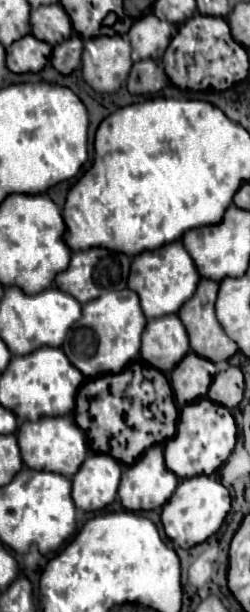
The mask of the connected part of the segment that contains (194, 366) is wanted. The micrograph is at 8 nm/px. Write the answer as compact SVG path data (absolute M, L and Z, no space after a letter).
M195 353L185 355L183 361L171 373L171 385L179 405L205 397L215 375L217 367L209 359L199 357Z

